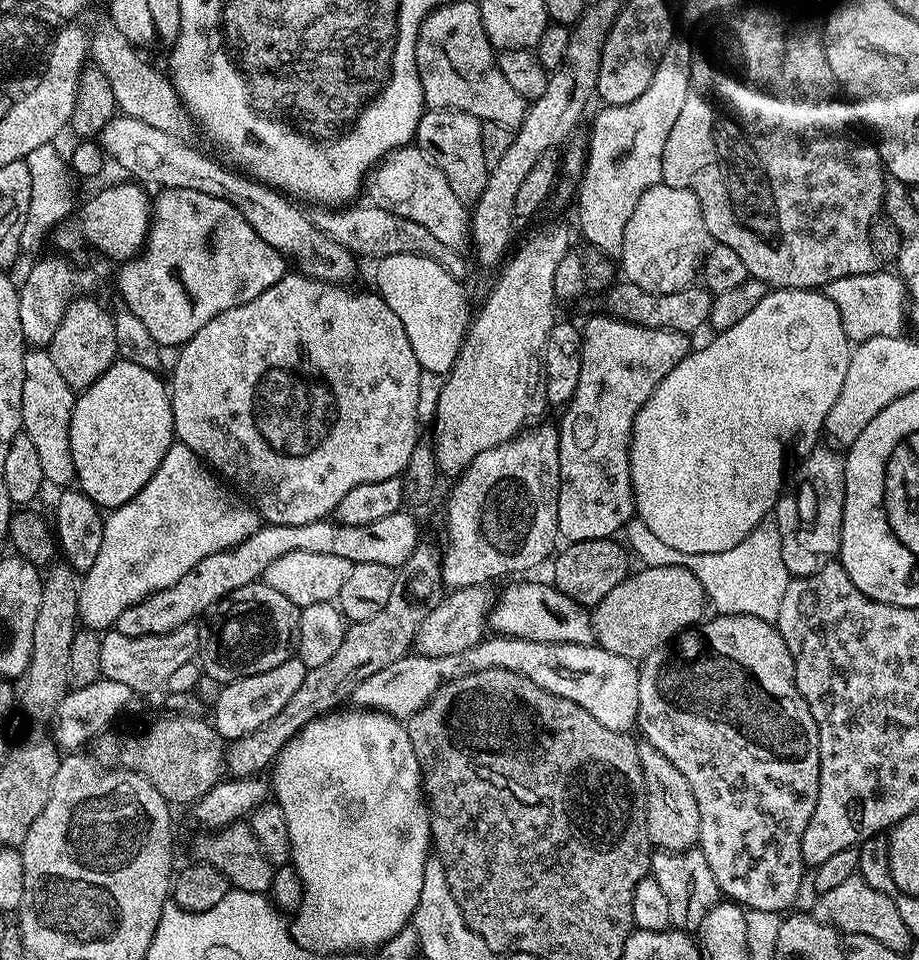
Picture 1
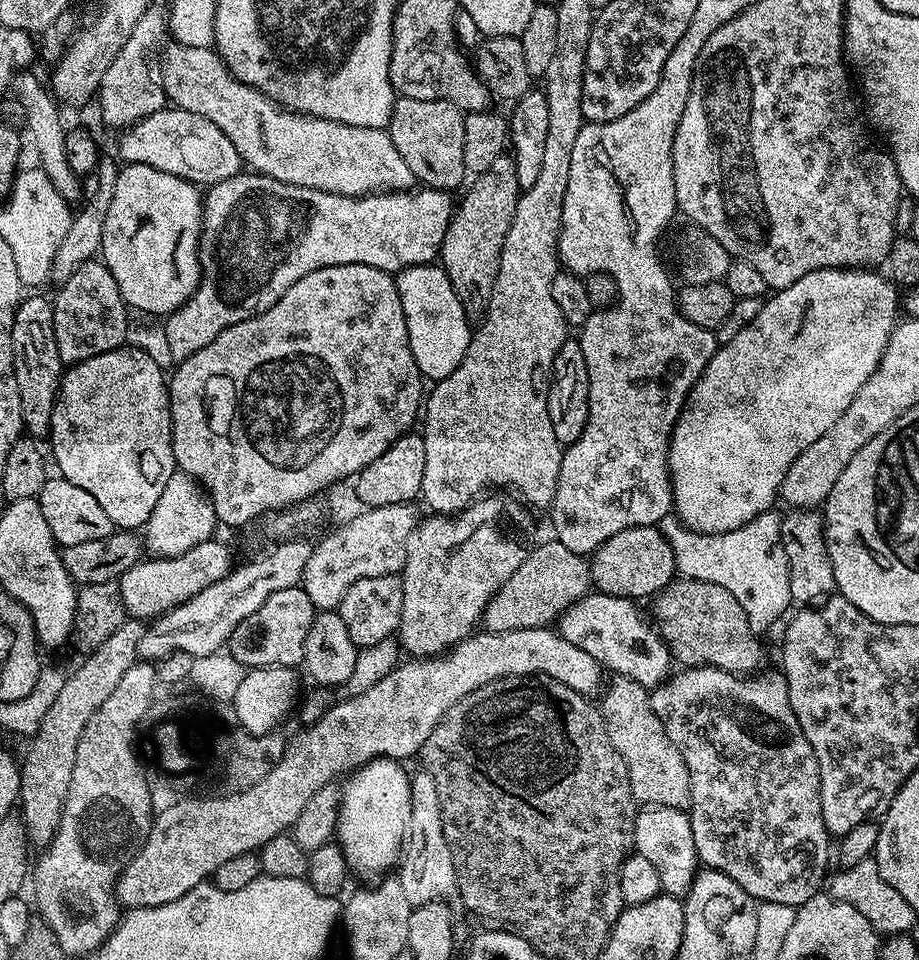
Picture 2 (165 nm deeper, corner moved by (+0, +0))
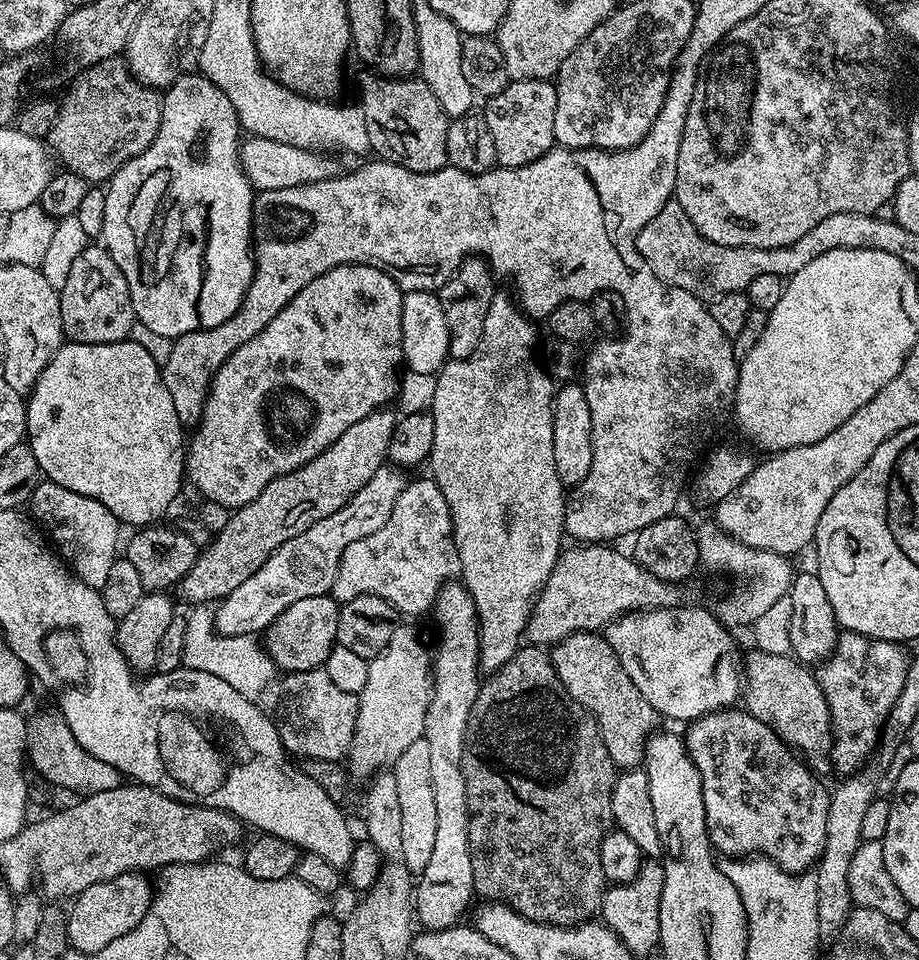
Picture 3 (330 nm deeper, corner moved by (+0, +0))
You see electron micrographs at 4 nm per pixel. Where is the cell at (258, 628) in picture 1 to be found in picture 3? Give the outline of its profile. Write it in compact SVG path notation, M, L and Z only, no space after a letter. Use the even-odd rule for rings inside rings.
M331 594L301 598L294 606L286 606L262 636L268 657L276 663L277 669L287 674L323 668L326 658L330 658L330 650L336 645L339 613L340 605Z

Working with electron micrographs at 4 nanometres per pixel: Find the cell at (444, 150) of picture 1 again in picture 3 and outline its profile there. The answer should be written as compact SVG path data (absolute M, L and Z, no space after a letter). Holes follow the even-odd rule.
M375 78L364 84L362 111L366 118L366 134L370 134L370 149L379 159L400 164L415 172L436 172L448 164L446 130L450 117L439 105L429 86L421 78Z

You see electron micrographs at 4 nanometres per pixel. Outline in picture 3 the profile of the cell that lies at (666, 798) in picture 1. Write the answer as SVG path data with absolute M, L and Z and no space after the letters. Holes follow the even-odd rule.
M575 632L555 645L550 655L570 698L577 700L596 719L602 742L606 742L606 750L610 750L617 769L641 767L648 741L657 731L658 713L642 698L638 686L630 682L630 674L622 670L622 662L618 662L618 654L614 654L610 642L600 632Z

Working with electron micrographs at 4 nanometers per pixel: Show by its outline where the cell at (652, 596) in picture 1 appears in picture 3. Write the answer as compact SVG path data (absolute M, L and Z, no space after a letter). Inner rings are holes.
M757 650L746 656L746 687L742 704L749 715L766 722L778 738L802 757L817 776L827 777L832 767L832 719L824 695L820 690L817 673L795 656L770 654Z

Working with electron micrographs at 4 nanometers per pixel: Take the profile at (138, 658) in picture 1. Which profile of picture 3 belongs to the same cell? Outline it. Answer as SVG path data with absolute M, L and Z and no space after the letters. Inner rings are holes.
M385 466L379 468L354 494L354 498L342 510L330 514L330 518L322 518L322 522L314 522L310 530L298 534L298 538L290 538L258 571L250 574L234 594L219 601L214 612L214 623L217 632L222 636L256 636L263 633L286 610L286 606L294 606L301 598L327 596L334 586L334 578L338 574L338 562L350 546L350 542L358 542L358 538L366 538L374 534L374 530L382 530L390 519L390 510L394 510L394 502L398 502L398 494L402 494L406 476L399 467Z

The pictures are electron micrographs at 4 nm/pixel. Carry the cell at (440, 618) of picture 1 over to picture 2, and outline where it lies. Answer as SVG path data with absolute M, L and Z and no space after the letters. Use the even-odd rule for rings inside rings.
M549 540L549 544L537 543L529 551L526 562L522 562L490 598L482 617L487 631L530 630L555 625L569 606L588 595L593 587L589 561L574 550L566 550L559 540Z

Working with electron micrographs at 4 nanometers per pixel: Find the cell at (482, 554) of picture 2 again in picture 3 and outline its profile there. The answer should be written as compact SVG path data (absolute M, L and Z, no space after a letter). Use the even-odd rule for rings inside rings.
M449 582L438 594L434 605L436 628L440 631L440 645L435 645L432 662L432 697L426 710L426 722L422 739L430 750L430 786L434 786L434 806L438 817L434 850L430 862L418 874L414 888L414 916L421 929L433 932L454 928L461 923L468 903L474 900L474 866L470 866L470 834L468 833L468 799L466 778L462 767L464 735L470 718L470 710L480 693L482 673L480 670L480 635L476 621L476 607L472 596L460 582Z

